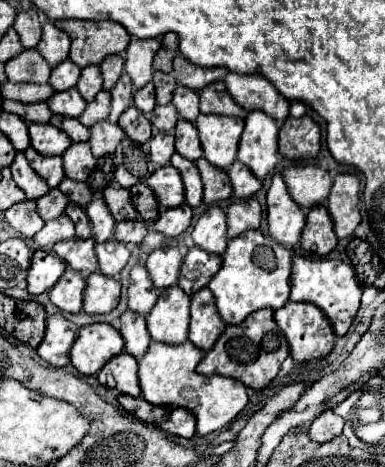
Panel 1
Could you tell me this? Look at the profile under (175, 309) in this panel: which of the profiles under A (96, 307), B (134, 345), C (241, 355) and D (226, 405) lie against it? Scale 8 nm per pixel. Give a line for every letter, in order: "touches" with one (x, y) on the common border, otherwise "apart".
A: apart
B: touches (147, 329)
C: apart
D: touches (169, 343)

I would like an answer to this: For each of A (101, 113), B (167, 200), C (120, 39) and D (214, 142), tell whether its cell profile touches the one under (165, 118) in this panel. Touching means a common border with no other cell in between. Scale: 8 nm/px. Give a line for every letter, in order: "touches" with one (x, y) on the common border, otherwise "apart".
A: apart
B: apart
C: apart
D: apart

